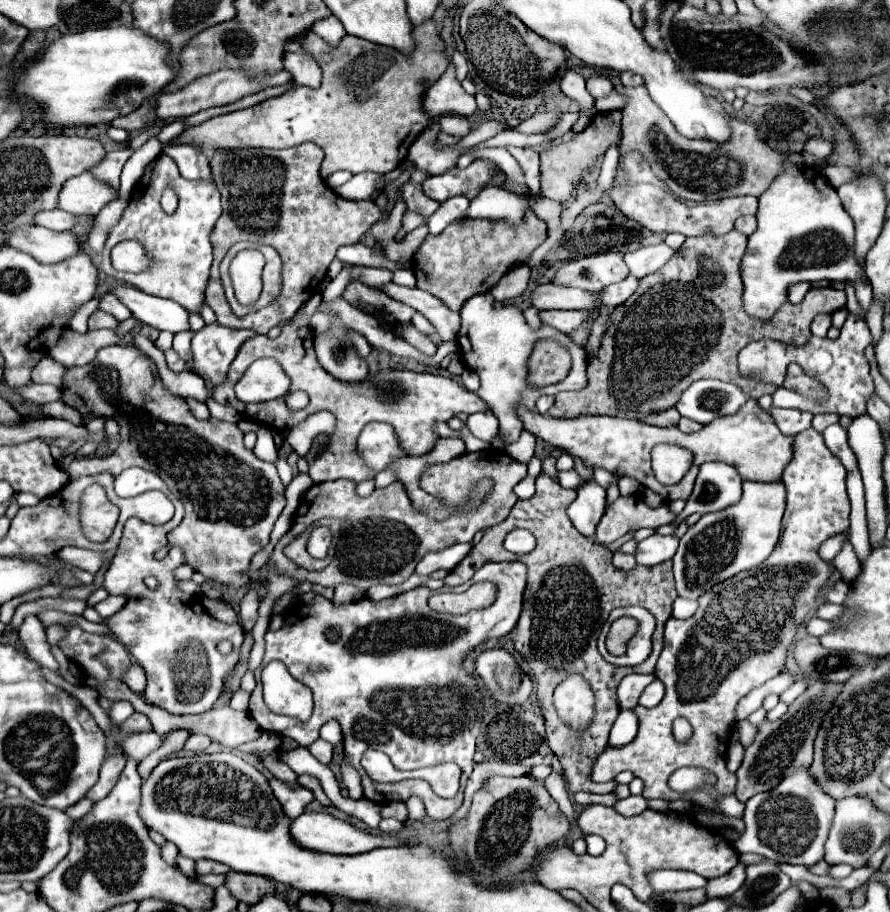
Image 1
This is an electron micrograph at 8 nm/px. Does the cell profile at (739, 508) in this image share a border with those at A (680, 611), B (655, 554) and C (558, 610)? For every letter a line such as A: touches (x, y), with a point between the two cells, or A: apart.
A: touches (687, 597)
B: touches (676, 549)
C: touches (674, 578)

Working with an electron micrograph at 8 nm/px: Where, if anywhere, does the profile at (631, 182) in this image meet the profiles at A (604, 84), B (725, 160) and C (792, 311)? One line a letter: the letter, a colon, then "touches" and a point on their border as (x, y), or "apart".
A: apart
B: touches (651, 169)
C: touches (710, 234)

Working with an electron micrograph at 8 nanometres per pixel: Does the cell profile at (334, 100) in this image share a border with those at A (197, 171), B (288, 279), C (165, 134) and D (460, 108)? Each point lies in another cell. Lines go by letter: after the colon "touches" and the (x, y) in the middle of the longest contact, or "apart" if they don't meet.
A: touches (191, 143)
B: touches (279, 148)
C: touches (181, 134)
D: touches (438, 115)

